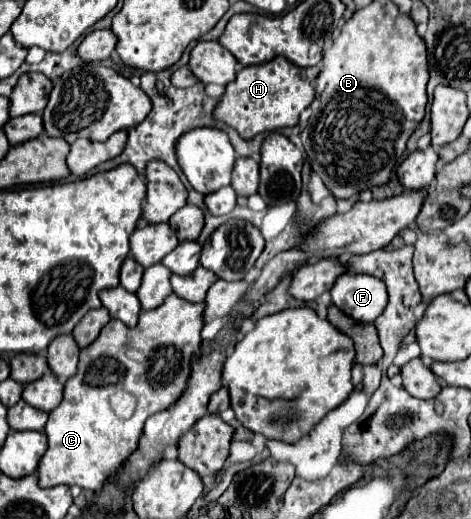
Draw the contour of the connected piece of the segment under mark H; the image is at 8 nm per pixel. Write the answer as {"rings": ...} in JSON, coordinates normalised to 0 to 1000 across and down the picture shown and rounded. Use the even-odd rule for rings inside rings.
{"rings":[[[592,108],[567,123],[520,127],[503,139],[503,150],[482,162],[478,181],[456,204],[452,227],[499,247],[512,266],[533,270],[554,254],[580,254],[592,247],[635,239],[635,220],[669,193],[665,154],[677,143],[677,131],[635,131],[609,112]]]}

